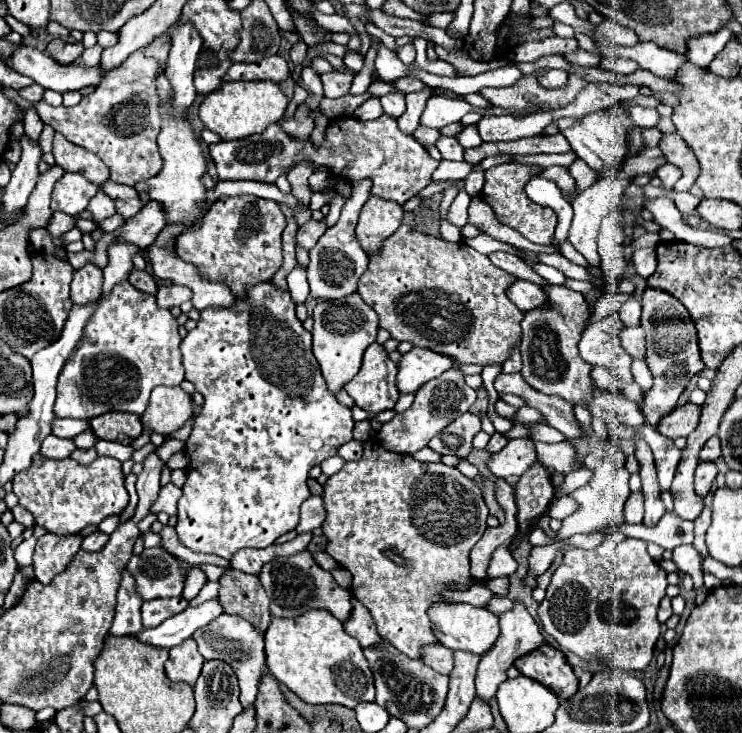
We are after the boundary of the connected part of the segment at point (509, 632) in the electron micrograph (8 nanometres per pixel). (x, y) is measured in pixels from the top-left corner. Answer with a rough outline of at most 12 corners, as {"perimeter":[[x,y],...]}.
{"perimeter":[[520,599],[480,657],[476,695],[490,701],[514,659],[544,643]]}

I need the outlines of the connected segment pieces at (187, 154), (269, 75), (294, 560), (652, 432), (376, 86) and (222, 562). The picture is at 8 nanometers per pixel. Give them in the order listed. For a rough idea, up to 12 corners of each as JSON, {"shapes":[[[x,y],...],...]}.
{"shapes":[[[158,77],[164,167],[138,182],[166,223],[198,225],[206,157],[188,121],[170,119],[172,87]],[[280,55],[256,63],[234,63],[224,81],[288,79],[290,69]],[[308,549],[266,563],[258,579],[274,617],[350,615],[350,591]],[[652,427],[642,435],[654,453],[660,491],[668,491],[682,451]],[[376,80],[367,91],[382,97],[398,90],[391,84]],[[174,527],[160,531],[162,545],[176,557],[196,563],[210,563],[226,567],[228,561],[216,555],[194,553],[178,541]]]}

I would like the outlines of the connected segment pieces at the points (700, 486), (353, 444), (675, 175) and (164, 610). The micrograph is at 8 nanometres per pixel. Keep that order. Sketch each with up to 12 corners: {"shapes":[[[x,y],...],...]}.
{"shapes":[[[698,463],[694,475],[696,495],[706,497],[716,479],[714,463]],[[348,441],[338,447],[344,461],[358,461],[362,457],[362,443]],[[664,163],[656,169],[662,189],[672,189],[682,171]],[[182,597],[152,599],[142,605],[144,627],[182,613],[188,601]]]}

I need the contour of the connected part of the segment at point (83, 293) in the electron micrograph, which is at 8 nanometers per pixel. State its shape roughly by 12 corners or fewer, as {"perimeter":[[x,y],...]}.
{"perimeter":[[86,263],[74,271],[72,301],[96,301],[102,269]]}

